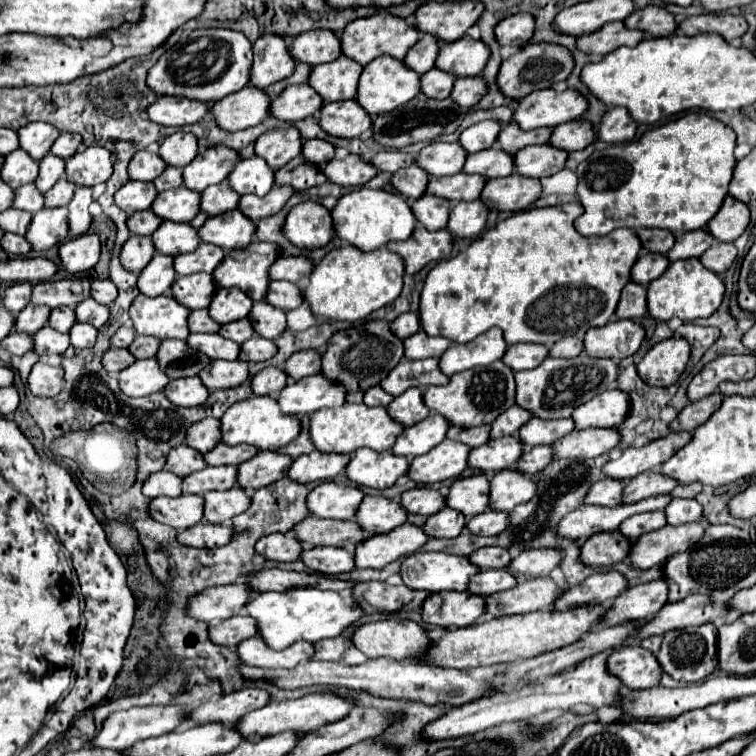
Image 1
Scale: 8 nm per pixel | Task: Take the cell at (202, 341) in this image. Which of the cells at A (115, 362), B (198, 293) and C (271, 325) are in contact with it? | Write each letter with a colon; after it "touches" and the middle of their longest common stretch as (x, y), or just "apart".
A: apart
B: apart
C: apart

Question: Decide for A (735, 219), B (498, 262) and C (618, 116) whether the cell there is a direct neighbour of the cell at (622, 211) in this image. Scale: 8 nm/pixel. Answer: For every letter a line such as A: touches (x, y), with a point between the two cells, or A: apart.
A: touches (717, 211)
B: touches (576, 218)
C: touches (621, 142)

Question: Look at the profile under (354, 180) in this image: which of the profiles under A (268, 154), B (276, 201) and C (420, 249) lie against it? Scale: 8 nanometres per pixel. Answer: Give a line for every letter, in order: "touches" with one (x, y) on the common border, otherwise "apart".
A: apart
B: apart
C: apart

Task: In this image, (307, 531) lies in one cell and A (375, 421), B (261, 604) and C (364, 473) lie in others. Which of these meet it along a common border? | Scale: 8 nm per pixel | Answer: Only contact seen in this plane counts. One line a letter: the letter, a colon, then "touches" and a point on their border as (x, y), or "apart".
A: apart
B: apart
C: apart

